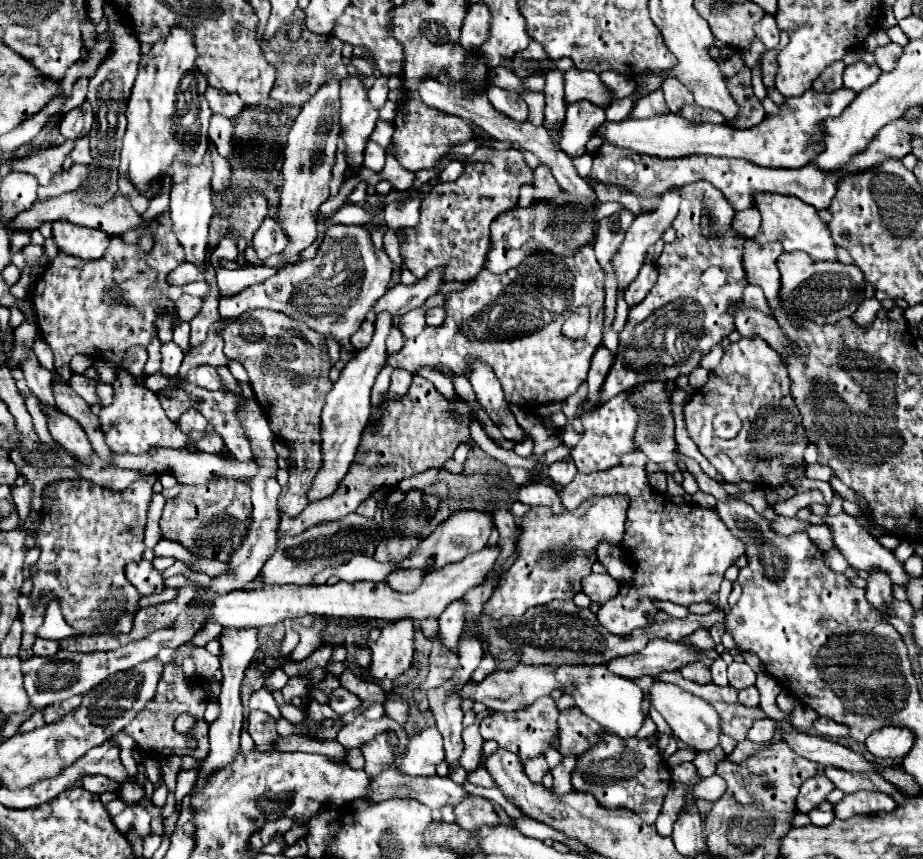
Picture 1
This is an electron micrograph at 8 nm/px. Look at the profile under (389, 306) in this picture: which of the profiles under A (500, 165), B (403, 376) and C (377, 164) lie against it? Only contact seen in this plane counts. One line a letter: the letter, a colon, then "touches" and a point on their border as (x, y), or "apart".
A: touches (430, 273)
B: apart
C: apart

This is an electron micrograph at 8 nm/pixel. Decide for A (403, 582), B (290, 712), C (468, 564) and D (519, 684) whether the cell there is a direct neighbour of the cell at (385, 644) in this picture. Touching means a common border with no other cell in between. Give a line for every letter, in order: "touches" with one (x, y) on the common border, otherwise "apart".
A: apart
B: apart
C: touches (404, 618)
D: apart

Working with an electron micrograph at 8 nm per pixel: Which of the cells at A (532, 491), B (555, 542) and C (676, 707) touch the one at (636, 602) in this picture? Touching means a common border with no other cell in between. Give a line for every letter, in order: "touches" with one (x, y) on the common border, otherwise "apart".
A: touches (561, 500)
B: touches (609, 494)
C: apart

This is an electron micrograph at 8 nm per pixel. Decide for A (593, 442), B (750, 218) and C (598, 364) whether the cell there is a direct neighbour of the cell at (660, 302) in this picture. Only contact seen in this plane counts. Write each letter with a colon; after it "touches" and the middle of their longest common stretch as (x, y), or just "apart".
A: touches (615, 395)
B: touches (735, 229)
C: touches (605, 379)

